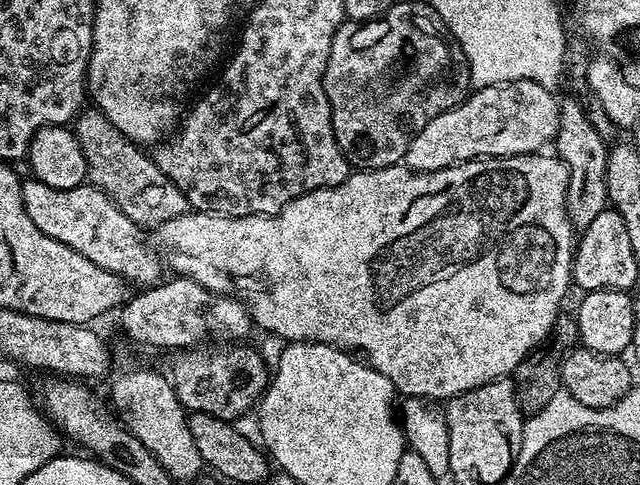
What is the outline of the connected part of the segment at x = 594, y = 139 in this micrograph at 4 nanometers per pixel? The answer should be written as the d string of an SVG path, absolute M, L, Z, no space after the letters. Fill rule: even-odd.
M563 100L559 106L559 130L553 141L554 151L569 170L567 187L567 213L572 229L582 230L608 207L607 198L607 154L609 144L603 141L587 112L575 100Z

